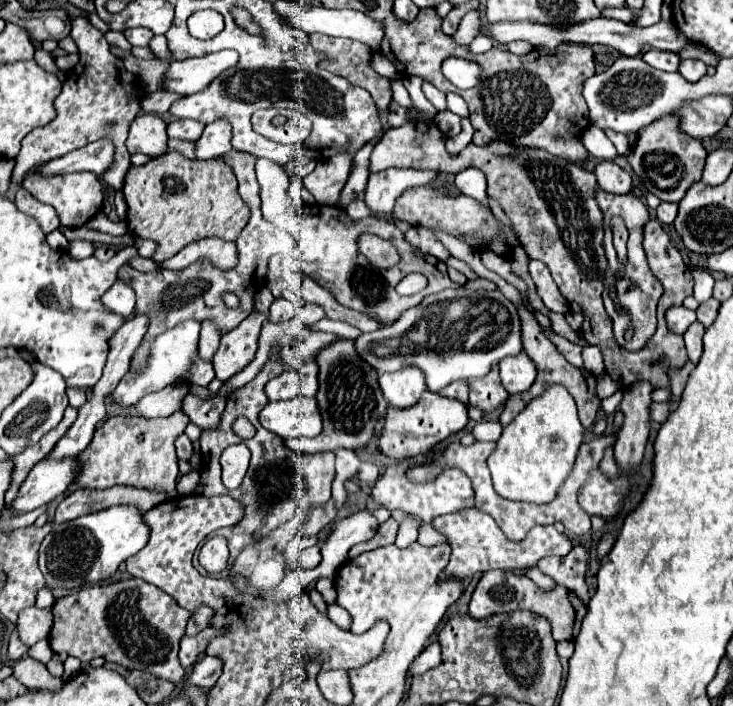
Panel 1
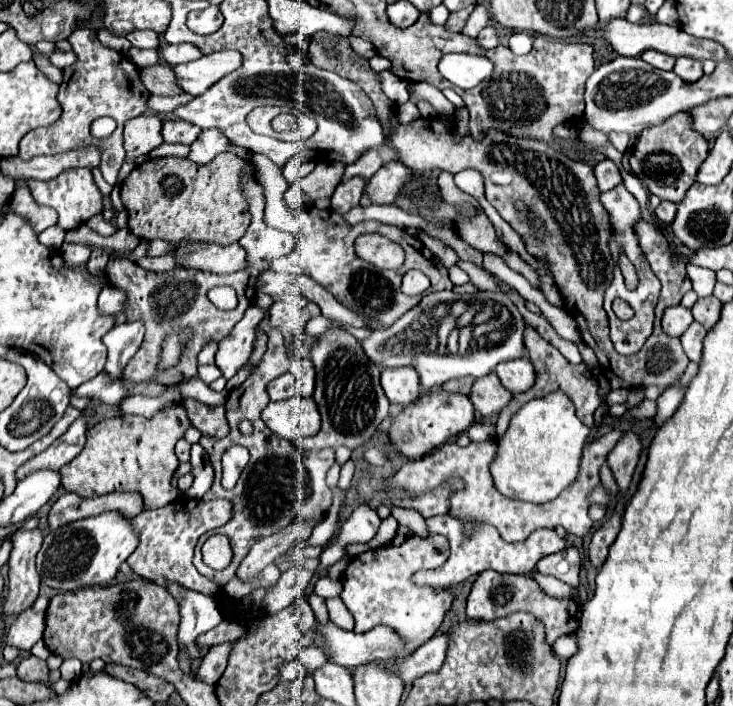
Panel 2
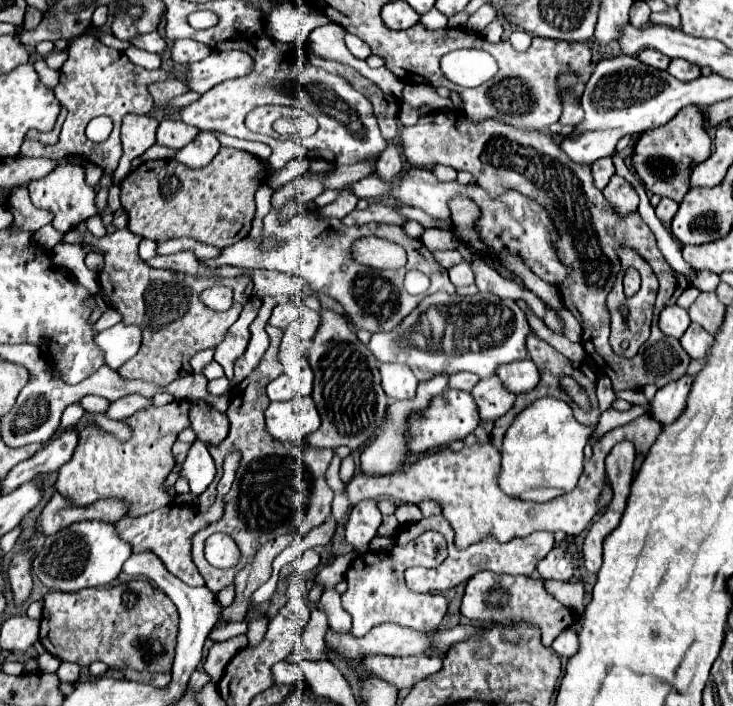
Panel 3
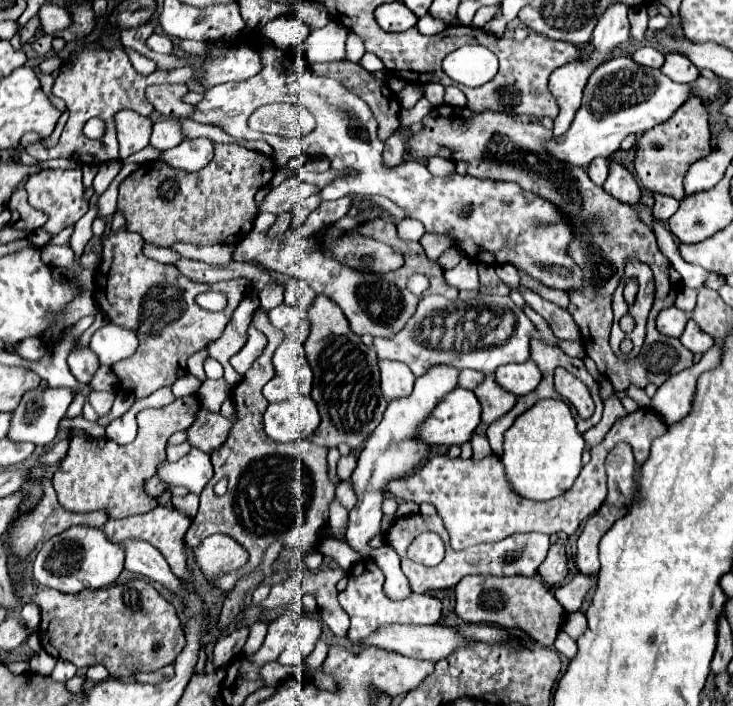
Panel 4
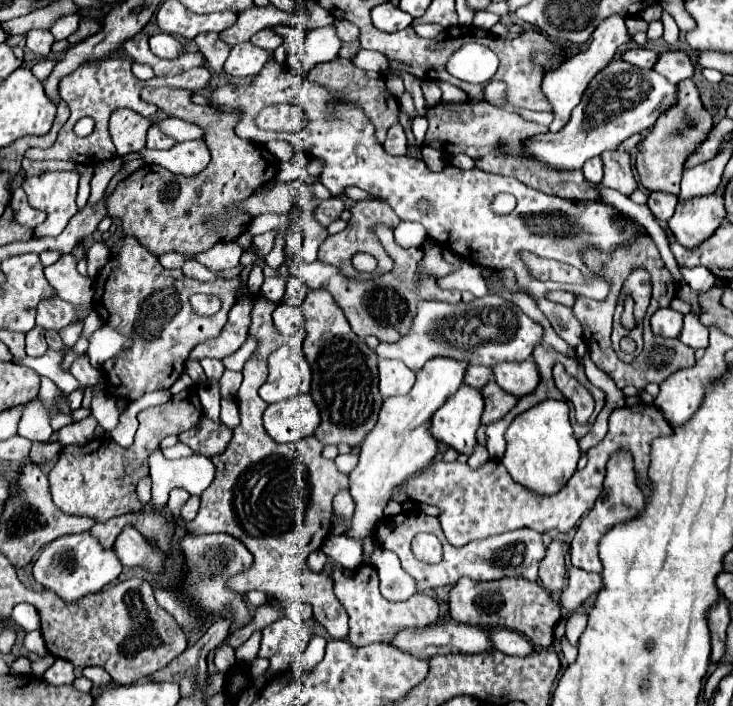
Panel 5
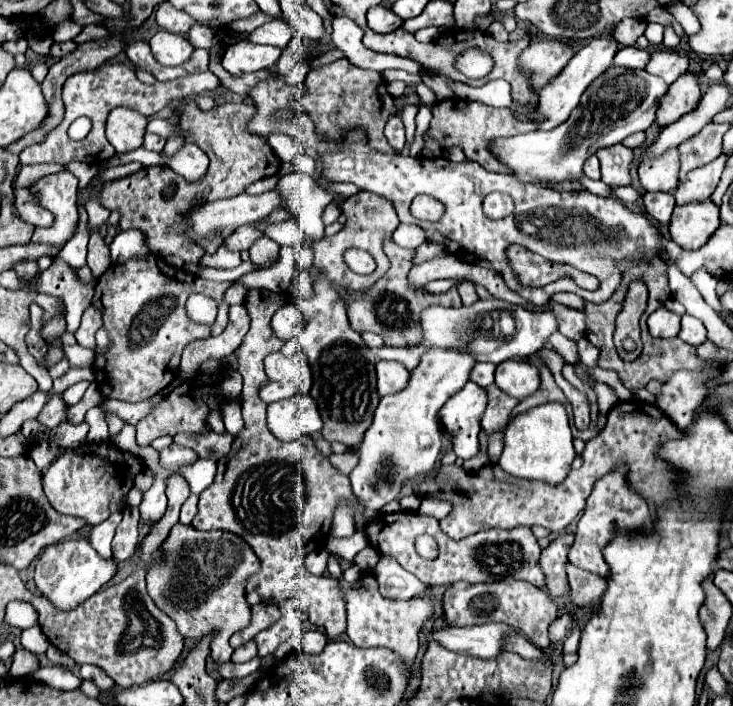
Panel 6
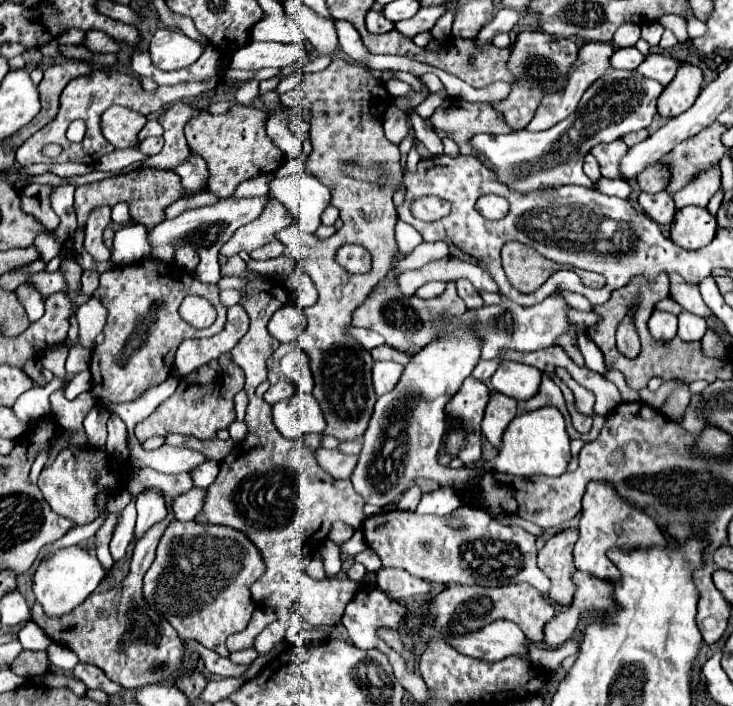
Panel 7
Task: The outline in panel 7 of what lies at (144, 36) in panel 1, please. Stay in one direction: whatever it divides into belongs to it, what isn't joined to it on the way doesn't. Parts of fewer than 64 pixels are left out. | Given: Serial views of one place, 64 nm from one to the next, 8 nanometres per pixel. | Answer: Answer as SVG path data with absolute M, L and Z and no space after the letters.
M160 28L150 42L150 56L160 70L182 70L192 66L206 46L188 38L180 30Z

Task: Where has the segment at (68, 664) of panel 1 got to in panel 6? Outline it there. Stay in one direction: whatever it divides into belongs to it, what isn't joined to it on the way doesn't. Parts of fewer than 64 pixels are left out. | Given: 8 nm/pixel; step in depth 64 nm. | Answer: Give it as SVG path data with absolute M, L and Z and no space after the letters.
M44 666L40 668L34 678L38 682L44 682L52 688L60 688L60 690L80 690L82 680L78 676L74 676L70 670L62 668L62 666Z

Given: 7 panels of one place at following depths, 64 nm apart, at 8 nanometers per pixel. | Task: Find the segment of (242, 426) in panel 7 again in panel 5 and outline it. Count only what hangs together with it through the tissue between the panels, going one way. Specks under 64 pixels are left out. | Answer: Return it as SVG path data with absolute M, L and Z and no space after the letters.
M222 400L222 422L232 430L240 424L240 410L234 400Z

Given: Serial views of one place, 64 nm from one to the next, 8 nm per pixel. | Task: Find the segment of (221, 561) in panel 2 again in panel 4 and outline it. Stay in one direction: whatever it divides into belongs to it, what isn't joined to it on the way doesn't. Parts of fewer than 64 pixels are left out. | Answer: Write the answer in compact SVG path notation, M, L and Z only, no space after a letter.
M212 534L194 548L194 560L206 580L212 584L218 576L238 570L248 562L248 552L226 534Z

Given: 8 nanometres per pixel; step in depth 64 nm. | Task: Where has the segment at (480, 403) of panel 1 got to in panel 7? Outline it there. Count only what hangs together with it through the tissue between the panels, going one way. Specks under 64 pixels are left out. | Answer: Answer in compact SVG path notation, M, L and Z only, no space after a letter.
M492 392L492 400L486 406L486 416L484 416L484 436L486 440L498 448L502 444L502 434L504 428L510 424L510 420L516 416L518 402L510 396L504 396L500 392Z

